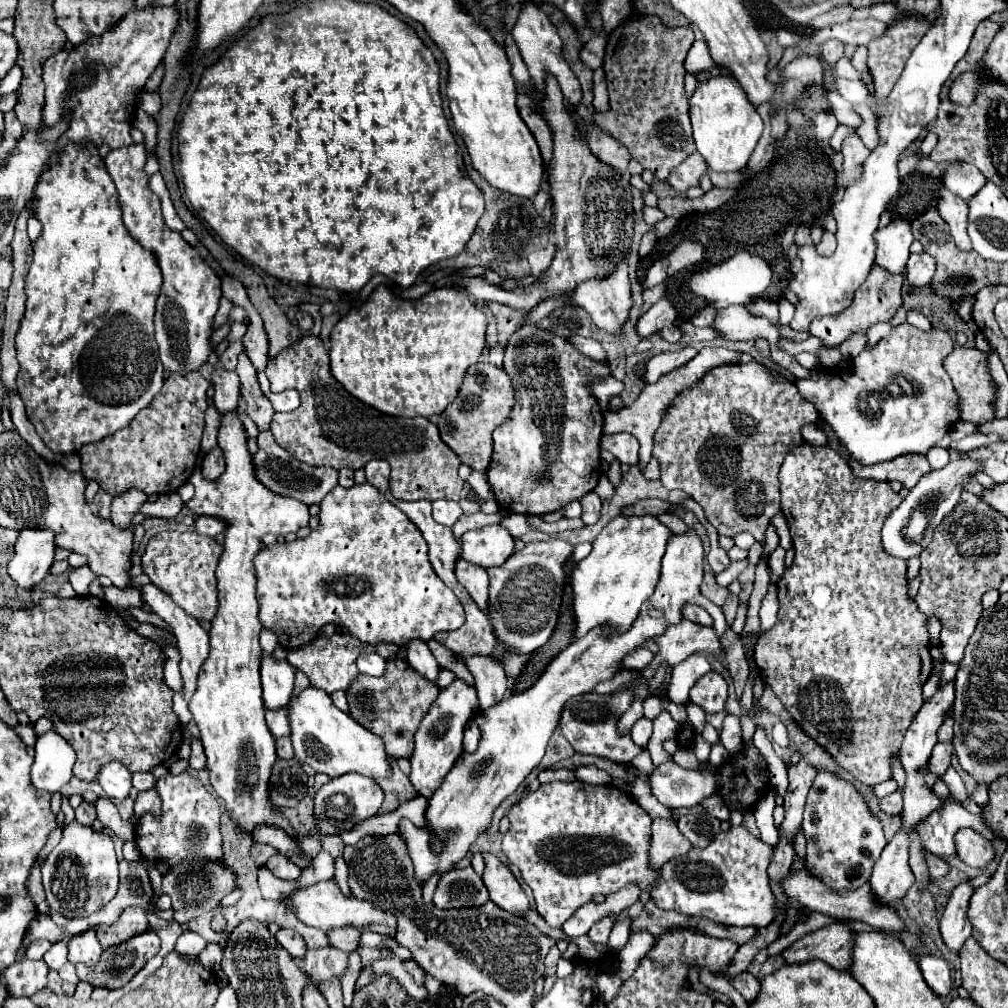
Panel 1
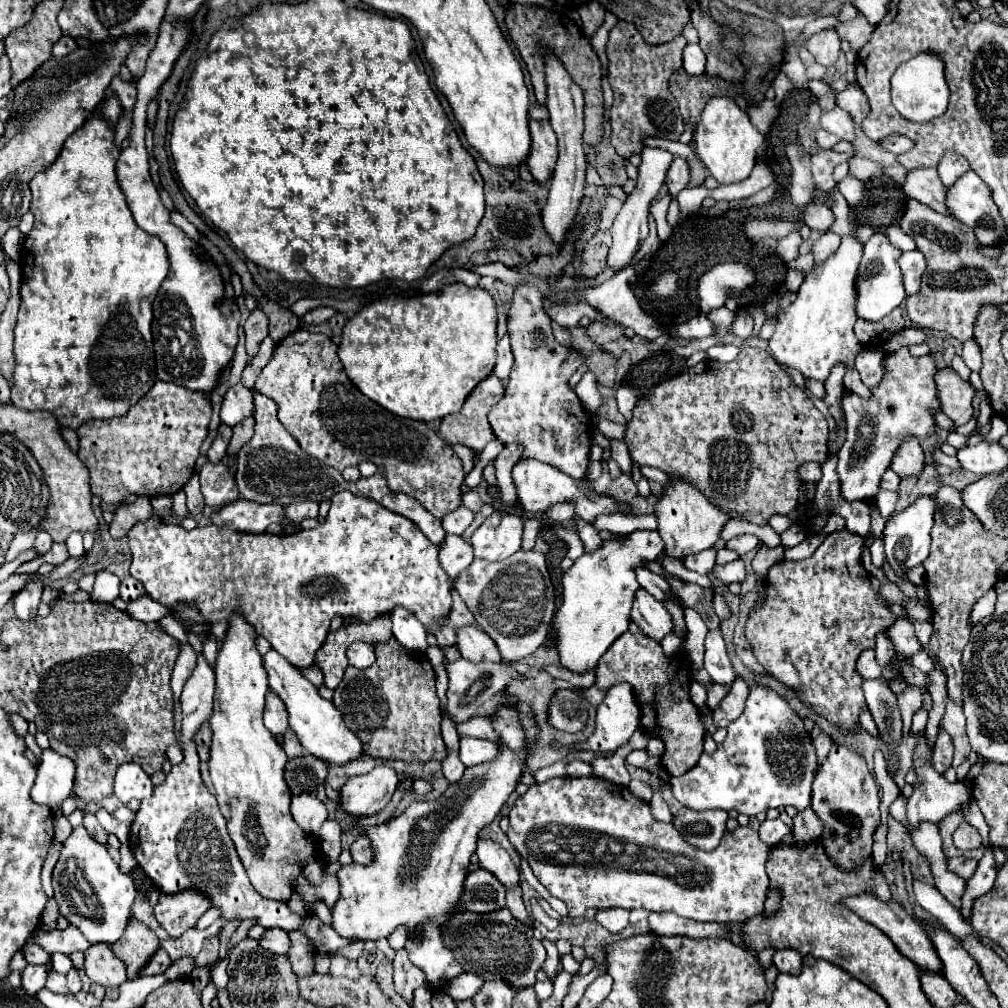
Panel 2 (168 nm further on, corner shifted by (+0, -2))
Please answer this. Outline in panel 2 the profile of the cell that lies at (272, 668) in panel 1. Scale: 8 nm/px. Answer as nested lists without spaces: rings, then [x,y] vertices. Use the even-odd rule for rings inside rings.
[[[268,689],[266,693],[266,707],[264,707],[264,725],[270,729],[272,735],[284,735],[288,729],[288,713],[282,699]]]

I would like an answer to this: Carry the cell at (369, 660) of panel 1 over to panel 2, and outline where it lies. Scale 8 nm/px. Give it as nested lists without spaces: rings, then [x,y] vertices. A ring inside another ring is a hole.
[[[354,643],[354,647],[350,647],[350,651],[348,651],[348,661],[350,661],[350,665],[354,665],[358,669],[368,669],[370,663],[376,661],[374,645],[370,645],[370,643]]]

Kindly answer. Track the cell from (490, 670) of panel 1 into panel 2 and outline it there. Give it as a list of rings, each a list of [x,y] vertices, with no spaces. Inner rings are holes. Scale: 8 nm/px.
[[[462,627],[462,631],[458,631],[456,647],[460,649],[462,657],[470,663],[482,663],[482,661],[500,663],[502,661],[496,643],[480,627]]]

